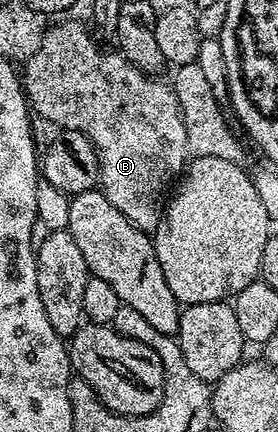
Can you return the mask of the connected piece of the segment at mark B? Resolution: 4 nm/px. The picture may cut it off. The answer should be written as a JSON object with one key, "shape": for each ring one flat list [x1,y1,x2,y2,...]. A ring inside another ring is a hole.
{"shape":[[65,22,62,26,57,26,54,30,46,29,43,37,40,39,39,45,28,55,29,63,25,66,25,76,23,72,23,88,27,93,27,102,30,107,41,118,46,118,49,122,54,122,57,128,64,128,67,130,78,130,83,132,89,138,93,139,101,160,101,176,99,179,100,189,103,191,105,198,111,205,119,212,123,212,123,216,127,216,127,220,131,220,131,224,135,224,139,229,146,232,156,231,157,225,163,220,163,206,157,201,161,198,161,193,170,186,171,183,184,171,187,165,187,159,190,157,191,151,188,144,187,128,185,127,184,116,182,114,181,106,177,102,177,94,172,85,164,84,156,77,145,74,139,68,135,68,130,62,126,60,120,52,112,52,108,54,105,50,100,50,98,39,92,34,89,35,83,27,77,22]]}

